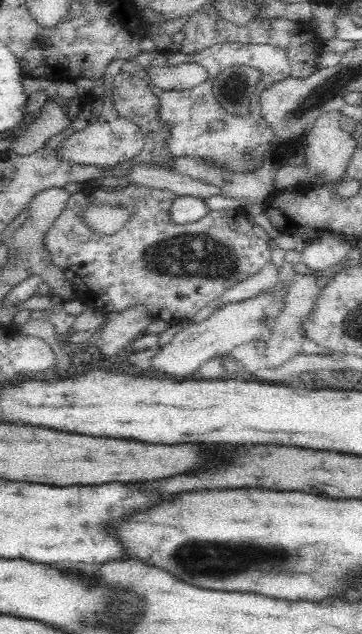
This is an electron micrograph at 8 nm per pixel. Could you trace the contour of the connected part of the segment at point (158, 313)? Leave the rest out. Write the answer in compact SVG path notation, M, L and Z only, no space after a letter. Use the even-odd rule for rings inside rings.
M96 178L80 182L79 192L69 195L61 214L44 236L52 262L73 285L75 298L105 314L143 305L154 318L162 318L173 324L184 318L192 319L227 288L243 282L259 272L267 262L272 262L271 248L267 241L255 235L253 222L241 209L209 211L197 222L175 224L170 220L170 208L177 197L174 192L164 188L128 185L120 190L107 191L98 189ZM89 204L134 204L134 213L121 230L105 236L89 229L85 221L81 221L81 212Z

